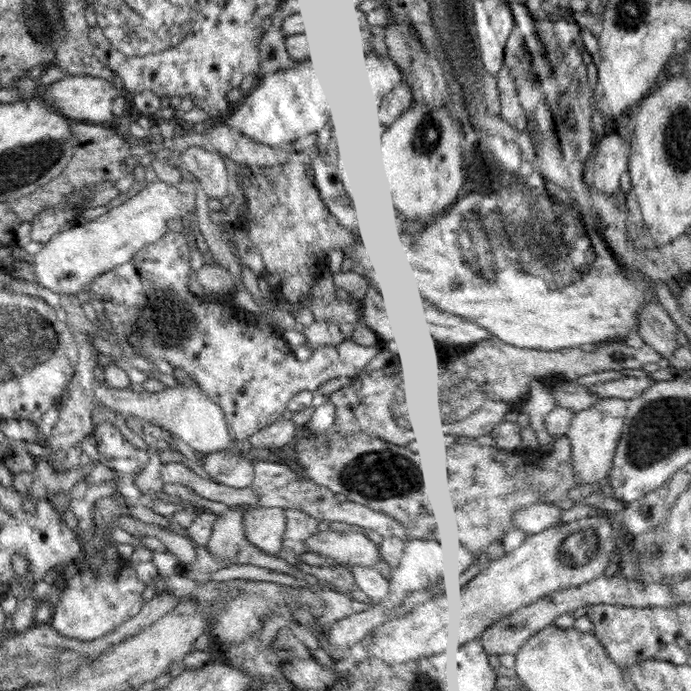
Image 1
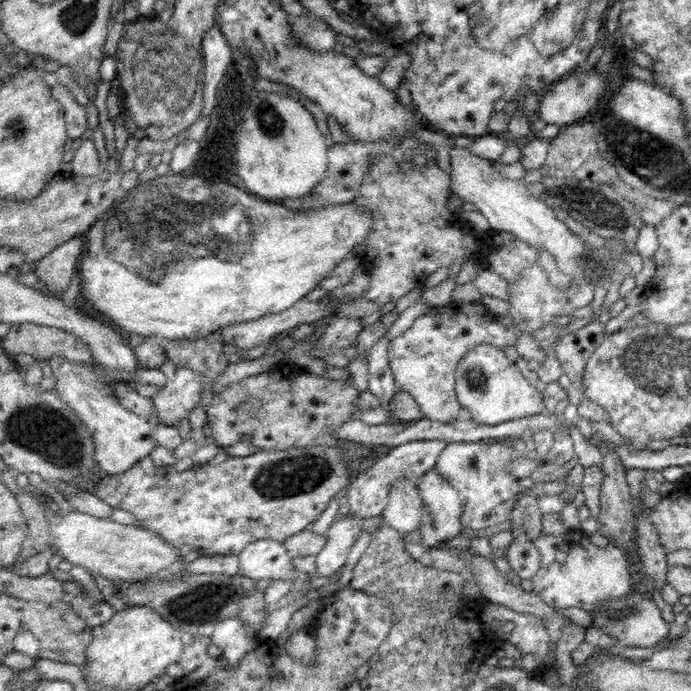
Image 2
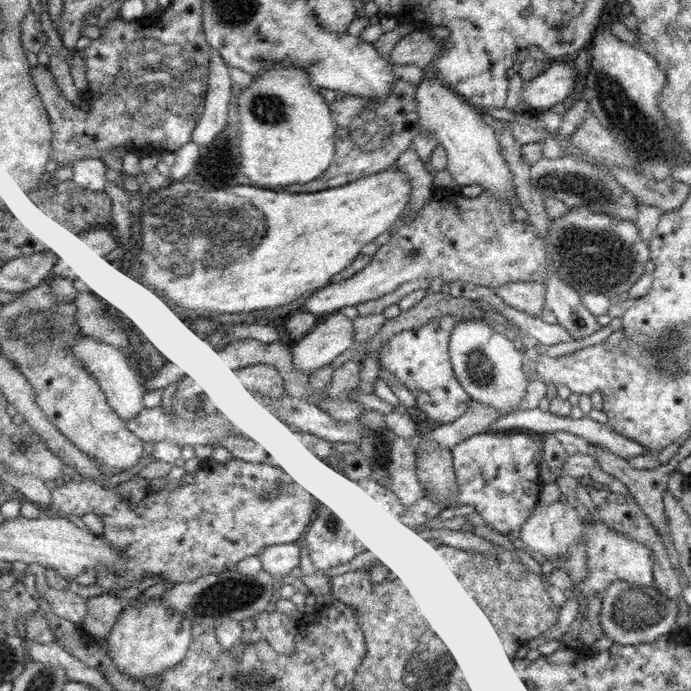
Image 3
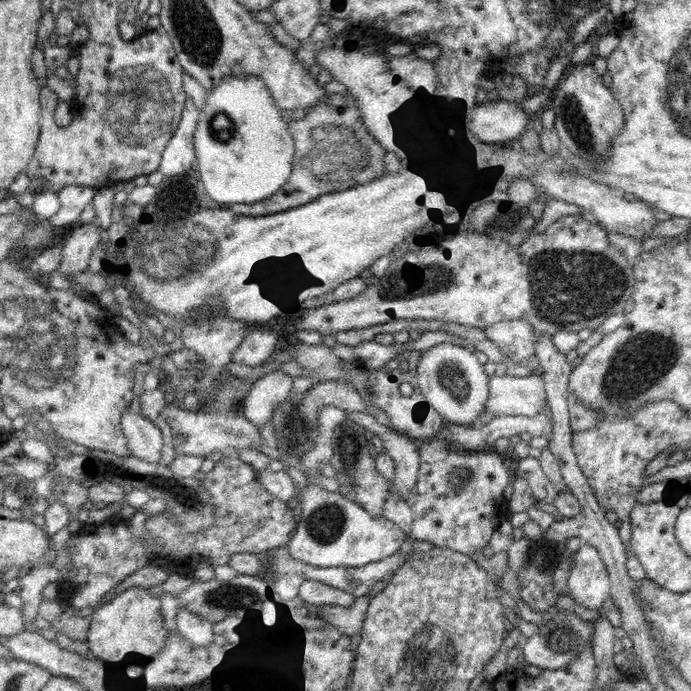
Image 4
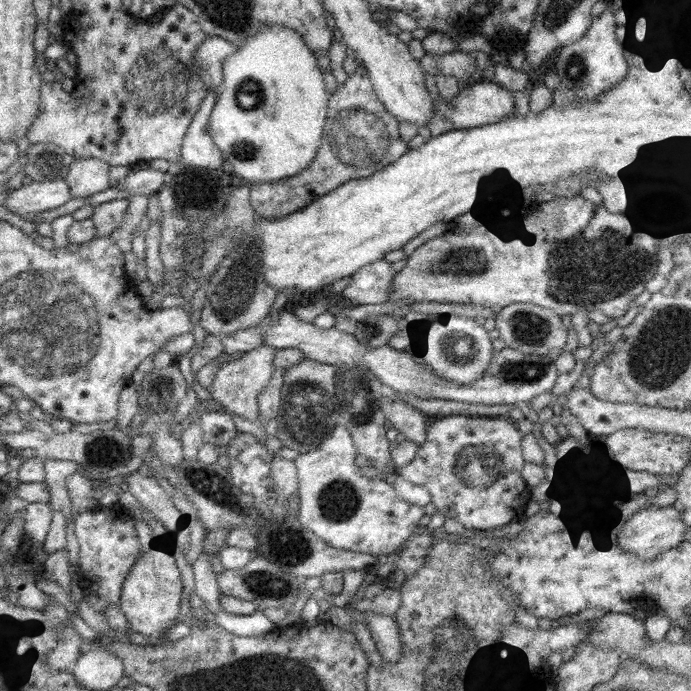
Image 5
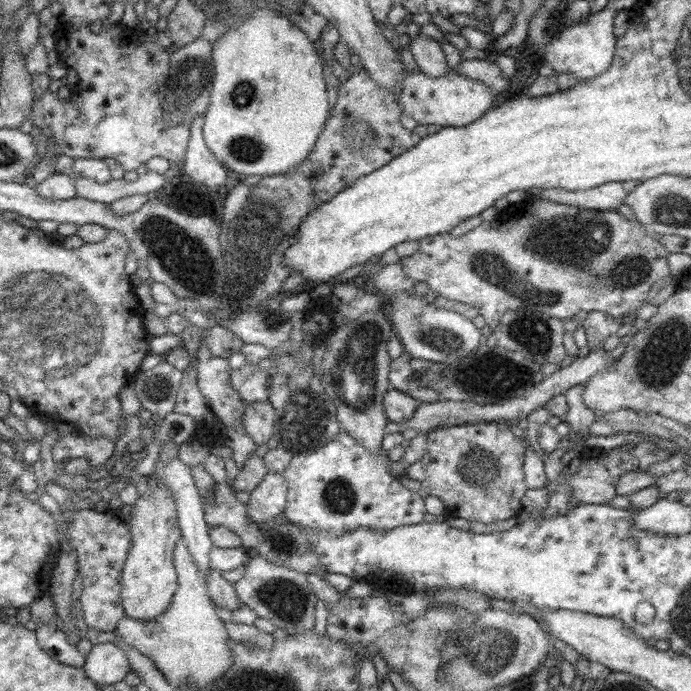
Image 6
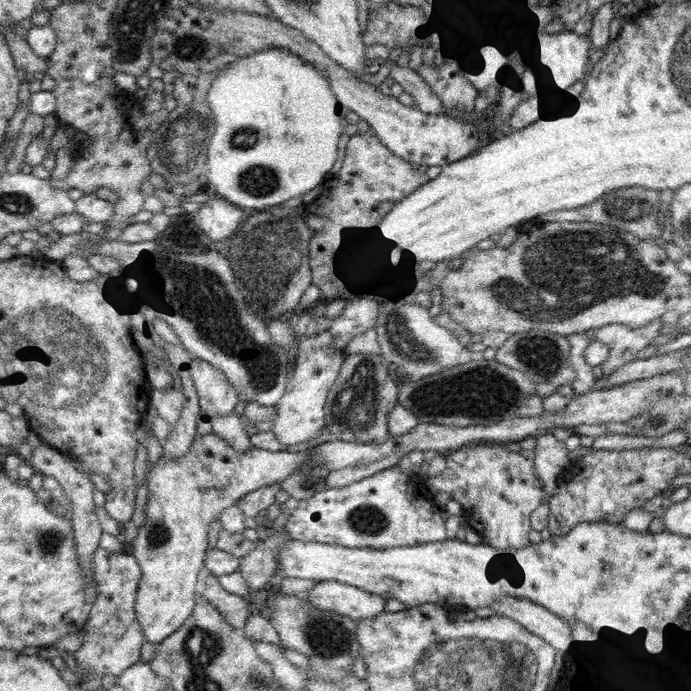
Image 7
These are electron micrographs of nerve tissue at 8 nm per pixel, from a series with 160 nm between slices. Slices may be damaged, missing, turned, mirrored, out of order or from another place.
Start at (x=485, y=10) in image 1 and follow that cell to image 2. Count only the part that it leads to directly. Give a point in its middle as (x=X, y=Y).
(x=217, y=52)

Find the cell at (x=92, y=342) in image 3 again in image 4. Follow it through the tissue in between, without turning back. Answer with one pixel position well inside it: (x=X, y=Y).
(x=144, y=439)

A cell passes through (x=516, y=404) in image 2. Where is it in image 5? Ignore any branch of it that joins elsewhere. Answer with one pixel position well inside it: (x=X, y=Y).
(x=456, y=349)

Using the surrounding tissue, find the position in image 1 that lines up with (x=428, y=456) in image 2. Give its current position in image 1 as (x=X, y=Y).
(x=255, y=475)

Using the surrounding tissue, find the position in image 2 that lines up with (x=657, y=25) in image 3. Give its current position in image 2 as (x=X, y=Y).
(x=649, y=44)

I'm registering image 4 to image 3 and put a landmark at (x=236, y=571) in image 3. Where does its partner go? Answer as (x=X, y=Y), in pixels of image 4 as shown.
(x=218, y=581)

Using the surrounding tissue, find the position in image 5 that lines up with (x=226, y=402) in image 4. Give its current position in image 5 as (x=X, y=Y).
(x=240, y=379)

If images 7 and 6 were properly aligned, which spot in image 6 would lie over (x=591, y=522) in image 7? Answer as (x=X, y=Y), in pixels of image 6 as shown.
(x=584, y=508)

